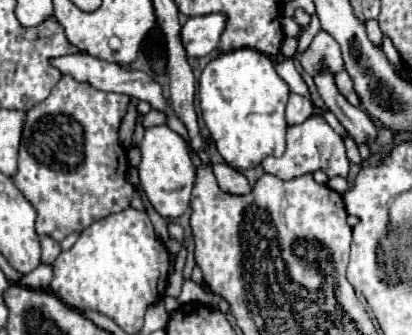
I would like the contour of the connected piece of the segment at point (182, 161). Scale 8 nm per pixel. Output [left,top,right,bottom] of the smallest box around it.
[138,125,196,219]

